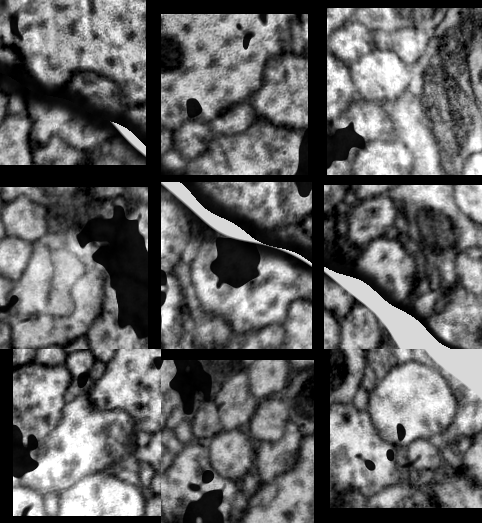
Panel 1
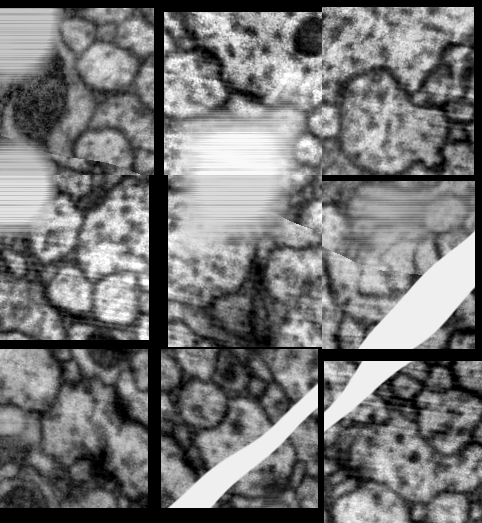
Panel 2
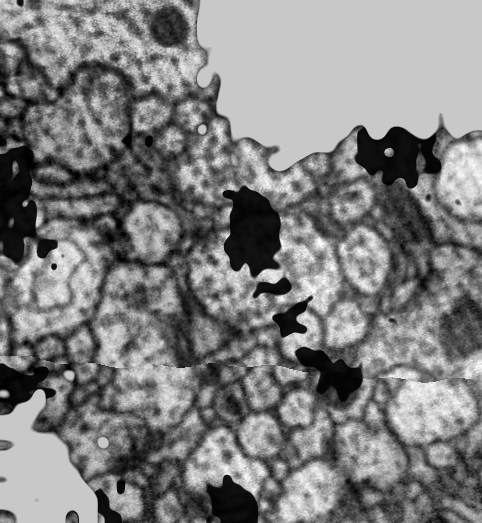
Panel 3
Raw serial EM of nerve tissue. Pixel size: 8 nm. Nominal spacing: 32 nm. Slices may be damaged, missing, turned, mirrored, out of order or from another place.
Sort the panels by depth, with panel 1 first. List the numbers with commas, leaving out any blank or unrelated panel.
1, 2, 3

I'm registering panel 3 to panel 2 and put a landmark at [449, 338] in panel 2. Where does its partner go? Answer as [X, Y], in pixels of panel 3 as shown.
[8, 320]

